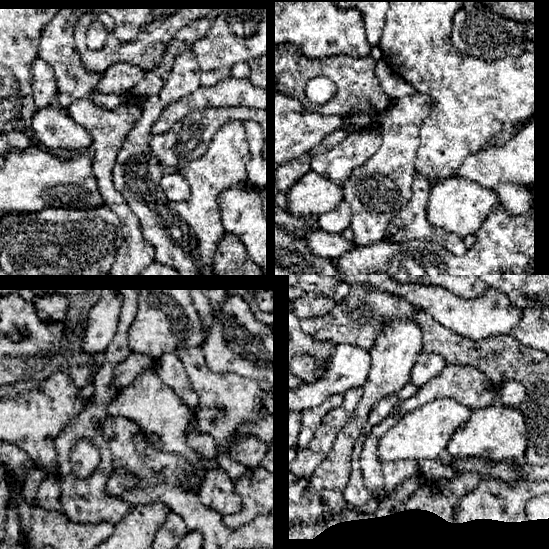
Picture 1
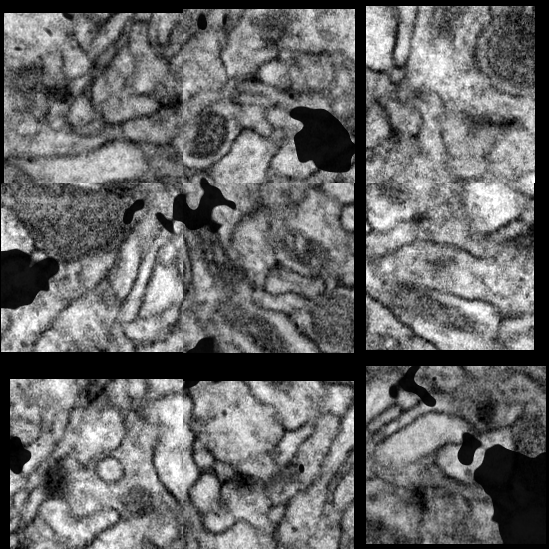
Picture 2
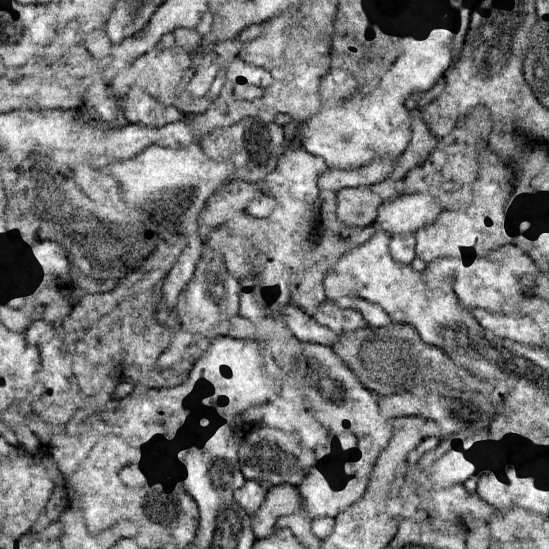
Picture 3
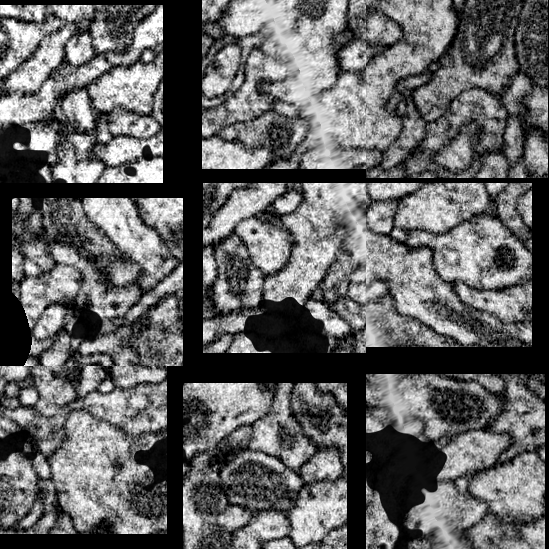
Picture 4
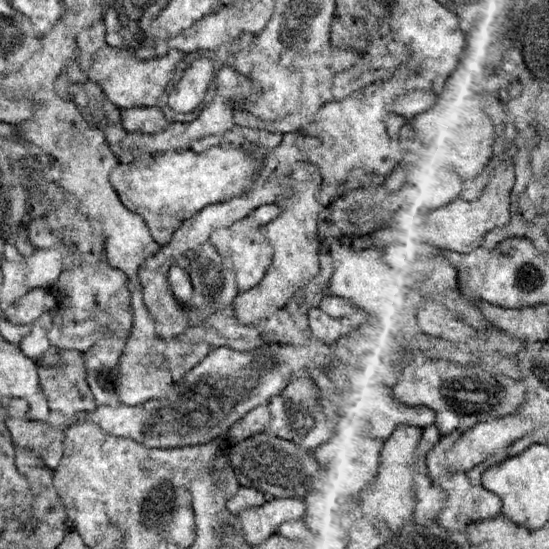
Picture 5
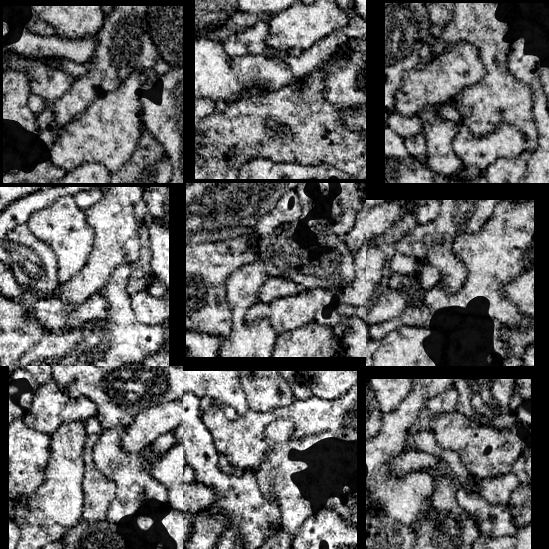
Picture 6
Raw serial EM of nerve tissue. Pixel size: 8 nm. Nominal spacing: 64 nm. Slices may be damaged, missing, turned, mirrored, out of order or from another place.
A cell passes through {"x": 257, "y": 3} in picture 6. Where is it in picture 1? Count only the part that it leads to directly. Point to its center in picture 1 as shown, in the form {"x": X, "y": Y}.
{"x": 314, "y": 195}

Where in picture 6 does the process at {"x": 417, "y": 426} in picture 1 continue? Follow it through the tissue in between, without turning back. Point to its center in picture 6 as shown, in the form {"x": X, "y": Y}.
{"x": 161, "y": 419}

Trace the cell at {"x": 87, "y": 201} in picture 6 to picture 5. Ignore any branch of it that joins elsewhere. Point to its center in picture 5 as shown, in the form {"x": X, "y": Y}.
{"x": 266, "y": 214}

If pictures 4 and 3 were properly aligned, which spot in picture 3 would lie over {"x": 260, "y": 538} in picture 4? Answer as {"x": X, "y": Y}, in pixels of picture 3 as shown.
{"x": 275, "y": 513}

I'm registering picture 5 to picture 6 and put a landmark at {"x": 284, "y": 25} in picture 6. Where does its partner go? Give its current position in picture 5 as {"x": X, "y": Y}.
{"x": 445, "y": 220}

